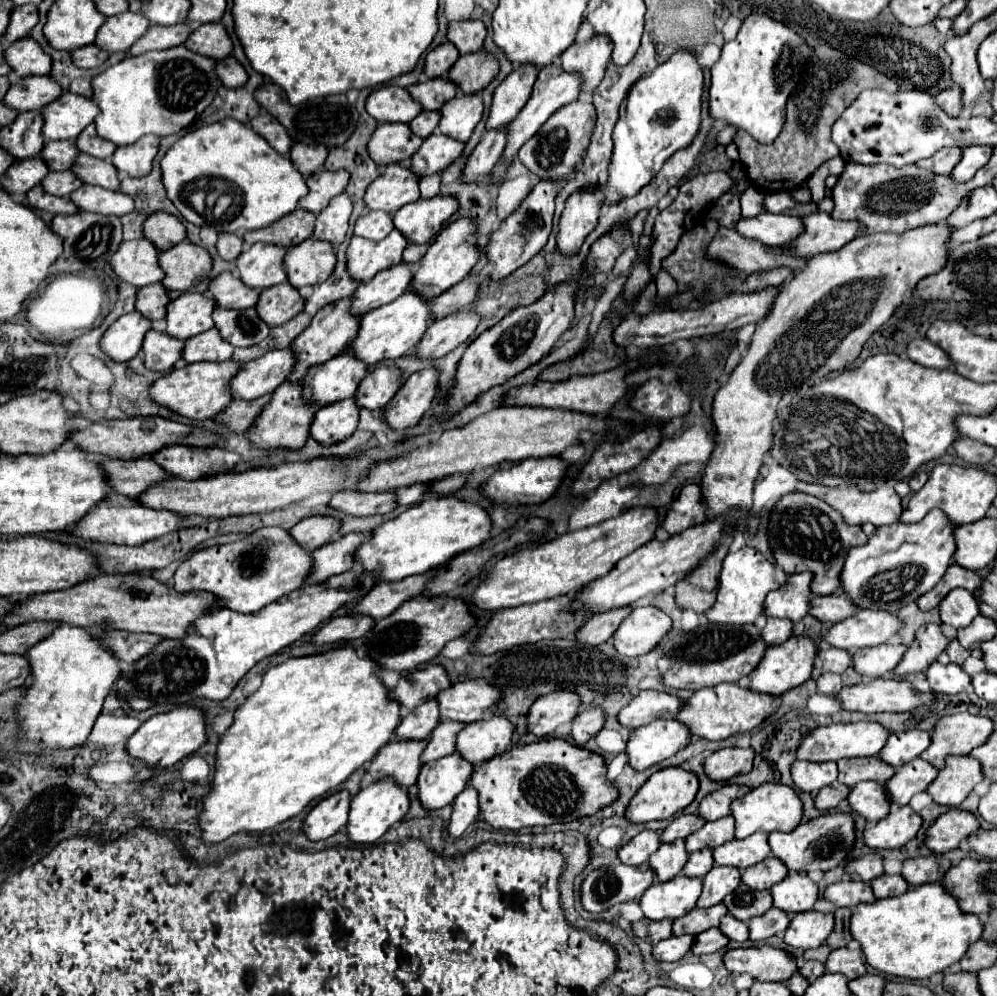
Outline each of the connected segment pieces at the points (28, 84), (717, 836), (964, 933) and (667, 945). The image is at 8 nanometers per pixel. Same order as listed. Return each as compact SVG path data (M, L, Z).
M23 77L3 97L3 103L17 113L39 111L47 103L55 101L61 95L61 87L51 77Z
M731 815L723 817L723 819L717 819L717 821L711 821L711 823L705 823L705 827L703 827L705 839L713 847L731 841L733 839L733 829L735 829L735 821L731 819Z
M939 883L911 887L901 897L877 899L875 903L857 905L851 911L849 931L859 941L865 963L881 973L903 979L927 979L933 973L945 971L981 937L979 917L963 913Z
M681 935L681 937L669 937L659 941L657 945L653 945L653 959L663 963L663 961L681 961L689 949L691 949L693 937L691 935Z

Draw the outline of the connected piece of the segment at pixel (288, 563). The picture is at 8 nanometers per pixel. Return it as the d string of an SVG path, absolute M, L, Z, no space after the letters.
M263 527L235 543L195 551L173 575L173 589L179 593L207 591L217 599L217 607L239 613L257 613L265 605L299 589L311 569L311 555L291 543L281 527Z

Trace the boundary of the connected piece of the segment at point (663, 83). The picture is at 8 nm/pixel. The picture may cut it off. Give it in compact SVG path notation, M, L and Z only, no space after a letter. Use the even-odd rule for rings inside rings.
M677 51L667 63L655 67L651 75L645 75L631 87L625 101L625 113L619 115L613 129L609 177L597 187L605 197L603 203L611 205L637 195L675 151L693 141L701 121L701 91L703 69L699 67L697 57L689 55L689 51Z

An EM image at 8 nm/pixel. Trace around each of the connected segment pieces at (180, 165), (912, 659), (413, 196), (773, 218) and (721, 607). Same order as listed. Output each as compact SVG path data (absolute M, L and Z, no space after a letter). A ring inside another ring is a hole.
M223 119L211 125L199 127L195 131L189 131L185 137L181 137L161 159L161 181L167 189L167 197L173 201L173 205L189 223L199 227L211 225L219 233L243 233L243 231L255 231L255 229L267 227L267 223L273 223L275 219L295 211L299 199L307 195L305 179L293 167L289 155L279 155L277 151L271 151L265 139L259 139L255 131L251 131L247 125L235 119ZM221 179L225 183L233 183L231 187L237 187L239 191L229 191L229 185L221 185ZM197 191L205 193L203 213L197 213L189 203L189 195Z
M941 625L921 627L917 631L917 639L913 641L913 645L907 647L899 665L893 669L895 675L903 677L909 673L925 671L927 665L931 665L937 659L937 655L945 651L947 645L949 645L949 639L941 633Z
M389 165L385 175L377 177L365 191L365 207L369 211L395 213L403 205L419 199L419 179L403 165Z
M759 213L757 217L741 217L735 223L735 231L745 239L757 239L765 245L777 247L783 243L789 243L799 235L803 225L799 223L799 217L789 215L773 215L773 213Z
M743 547L735 553L729 553L723 561L719 587L717 587L717 601L715 605L705 613L705 617L711 623L729 623L729 625L747 625L755 623L755 619L763 613L763 599L767 597L767 591L773 591L775 587L781 587L787 581L787 573L777 569L769 563L759 551L751 547Z

